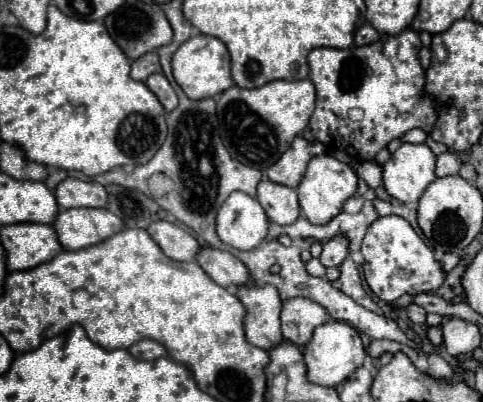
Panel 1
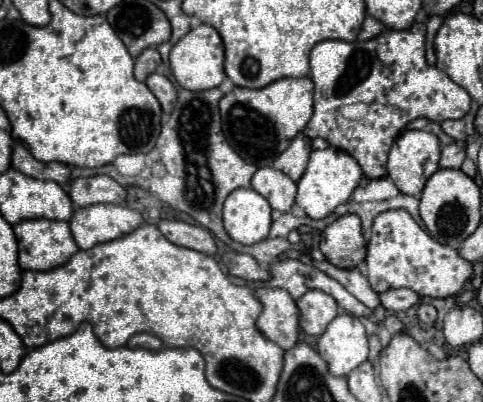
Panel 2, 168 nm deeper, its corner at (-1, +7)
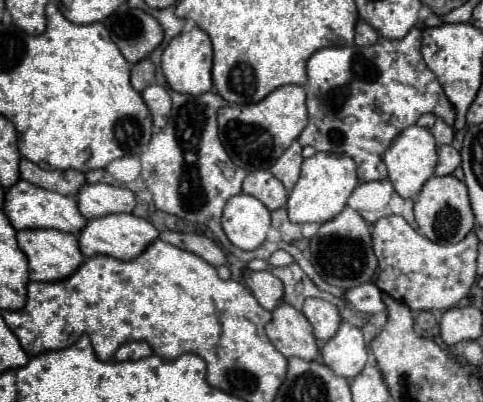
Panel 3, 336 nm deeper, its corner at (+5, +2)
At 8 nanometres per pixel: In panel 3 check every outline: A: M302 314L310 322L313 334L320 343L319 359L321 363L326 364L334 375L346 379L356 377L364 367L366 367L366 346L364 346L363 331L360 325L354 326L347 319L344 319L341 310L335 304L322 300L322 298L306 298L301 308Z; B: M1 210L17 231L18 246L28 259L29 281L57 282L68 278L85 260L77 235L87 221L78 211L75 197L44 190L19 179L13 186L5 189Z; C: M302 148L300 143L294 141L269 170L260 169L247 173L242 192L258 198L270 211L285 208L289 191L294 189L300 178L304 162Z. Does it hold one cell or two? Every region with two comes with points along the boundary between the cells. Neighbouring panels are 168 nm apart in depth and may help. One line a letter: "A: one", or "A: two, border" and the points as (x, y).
A: two, border (344, 319), (333, 335), (320, 343)
B: two, border (17, 231), (27, 228), (52, 228), (76, 235)
C: two, border (268, 171), (279, 181), (288, 191)

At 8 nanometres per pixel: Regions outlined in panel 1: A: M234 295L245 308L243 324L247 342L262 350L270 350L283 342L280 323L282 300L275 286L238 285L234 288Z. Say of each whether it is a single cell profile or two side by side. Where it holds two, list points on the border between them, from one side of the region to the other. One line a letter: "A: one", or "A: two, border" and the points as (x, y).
A: one

